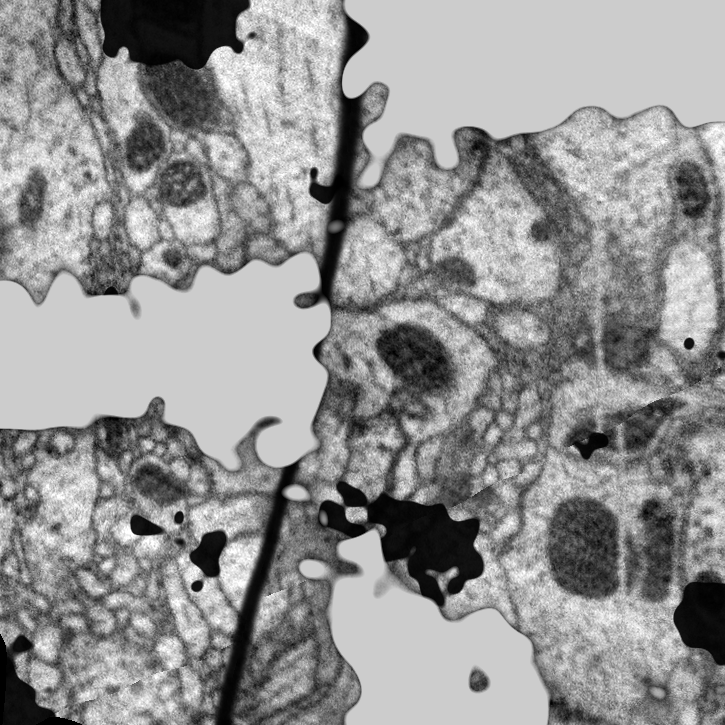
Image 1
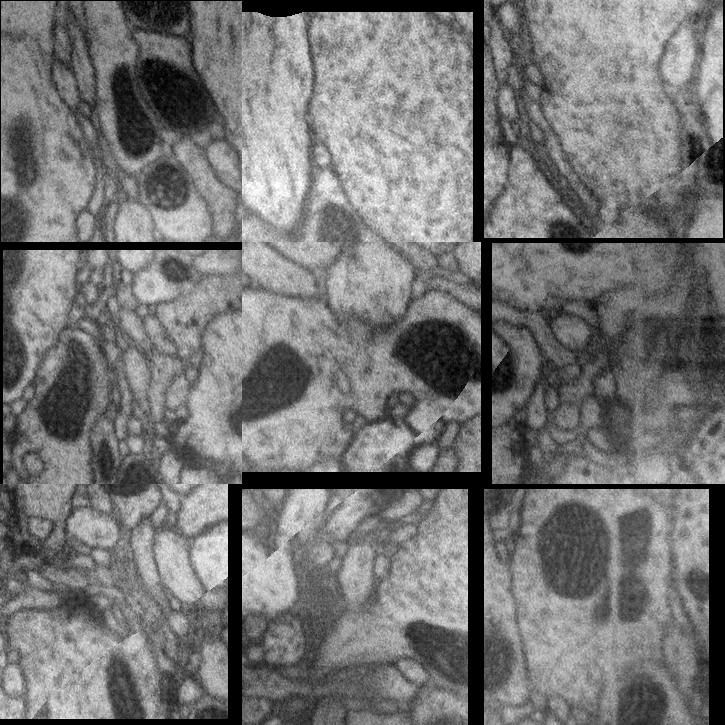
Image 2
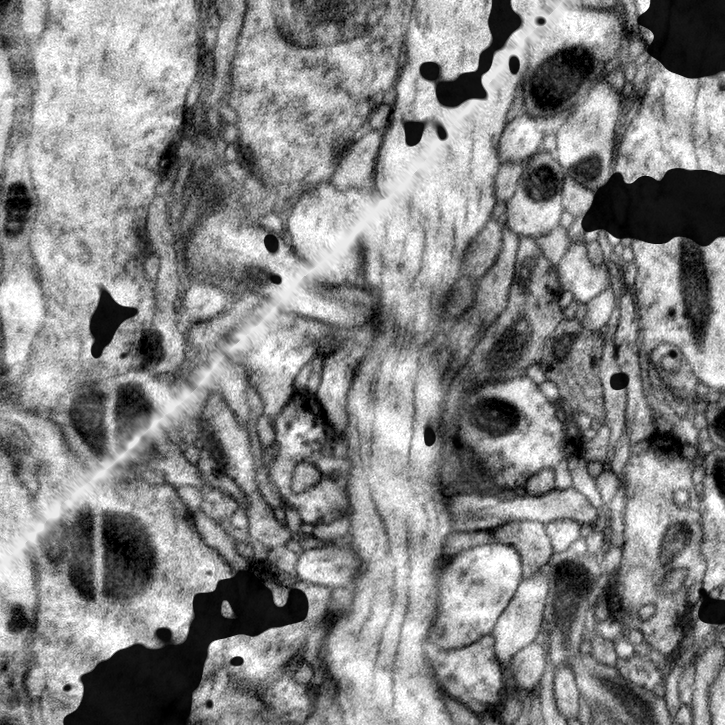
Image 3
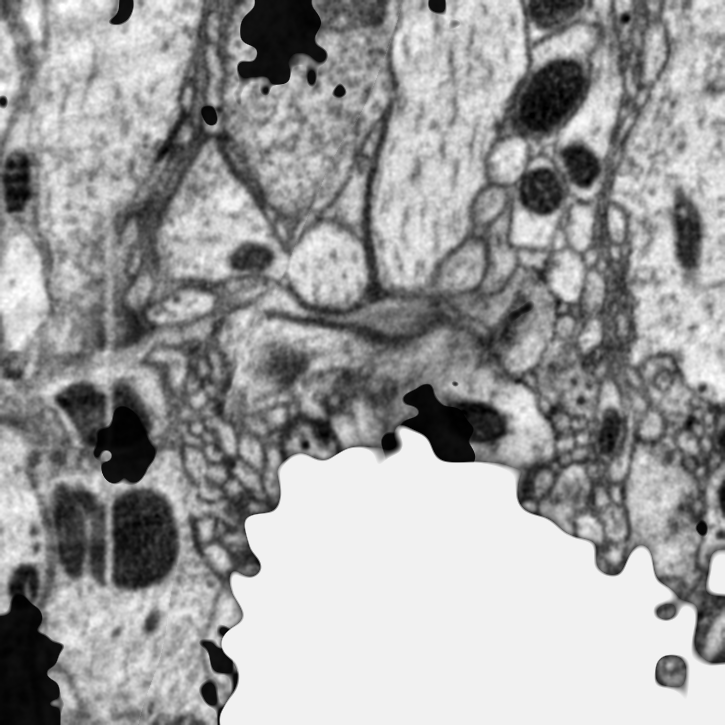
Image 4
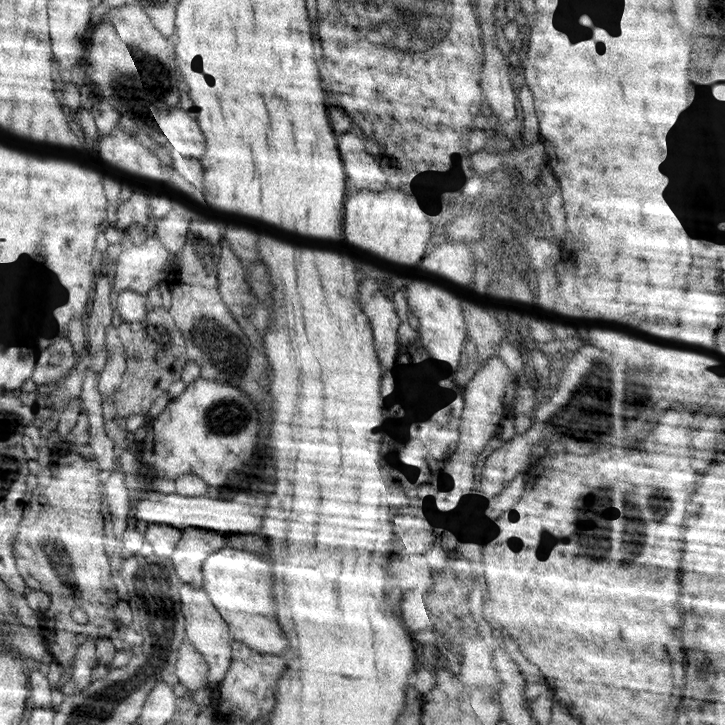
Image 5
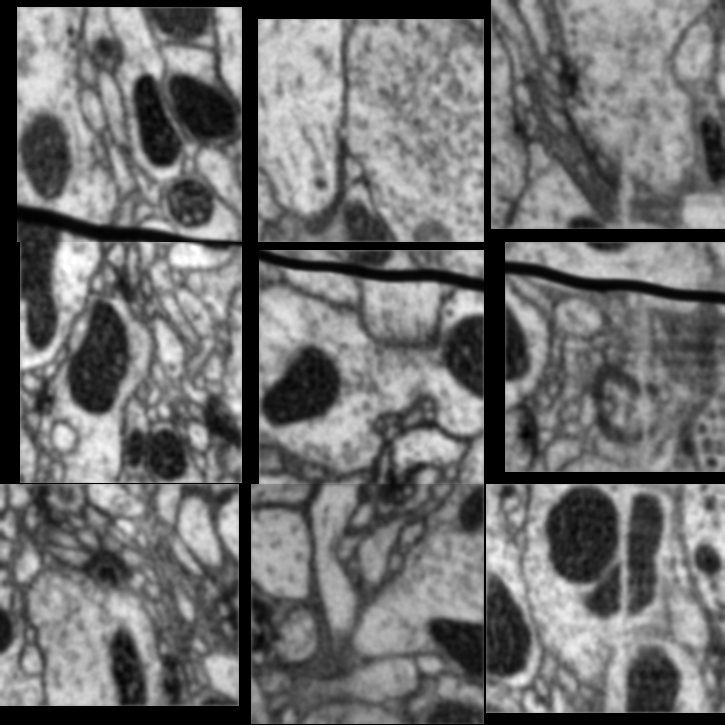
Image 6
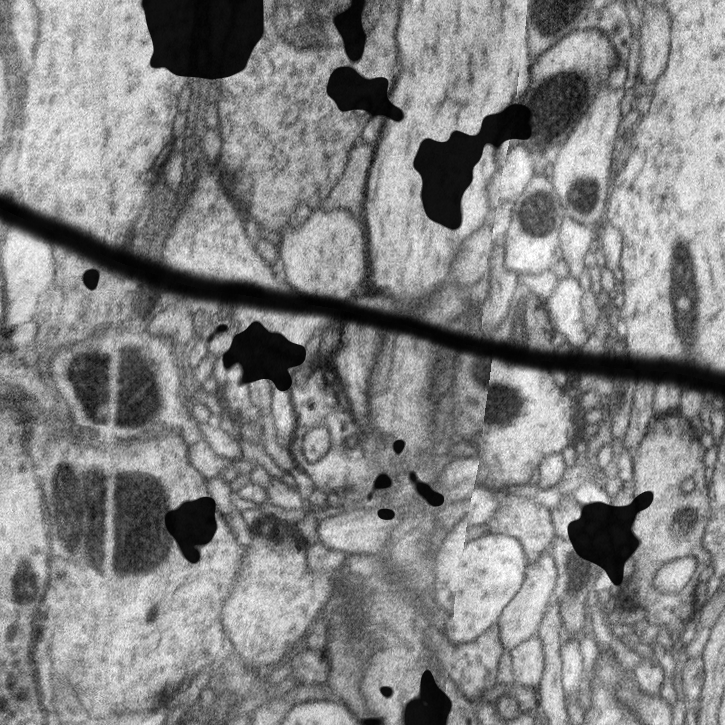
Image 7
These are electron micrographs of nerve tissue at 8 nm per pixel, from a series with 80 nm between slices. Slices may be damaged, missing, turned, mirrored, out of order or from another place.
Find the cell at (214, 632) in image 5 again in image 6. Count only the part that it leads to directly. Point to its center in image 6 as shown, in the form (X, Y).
(194, 525)

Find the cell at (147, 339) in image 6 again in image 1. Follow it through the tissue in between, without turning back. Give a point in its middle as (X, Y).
(59, 539)

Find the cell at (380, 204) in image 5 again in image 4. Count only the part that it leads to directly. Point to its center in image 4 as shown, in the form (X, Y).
(330, 268)

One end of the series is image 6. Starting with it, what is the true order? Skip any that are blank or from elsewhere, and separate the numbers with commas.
6, 2, 1, 4, 7, 3, 5

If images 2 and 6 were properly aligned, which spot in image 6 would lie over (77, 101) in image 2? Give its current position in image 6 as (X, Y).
(100, 115)

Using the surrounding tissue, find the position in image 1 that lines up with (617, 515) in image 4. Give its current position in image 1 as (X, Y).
(105, 507)

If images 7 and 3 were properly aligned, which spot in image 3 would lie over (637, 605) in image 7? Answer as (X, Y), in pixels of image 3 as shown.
(630, 613)

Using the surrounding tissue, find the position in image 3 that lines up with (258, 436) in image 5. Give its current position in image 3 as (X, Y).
(471, 438)

